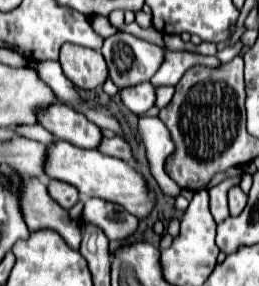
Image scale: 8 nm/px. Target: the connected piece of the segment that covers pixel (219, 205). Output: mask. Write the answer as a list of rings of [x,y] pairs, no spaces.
[[[230,177],[230,179],[224,179],[222,183],[218,183],[216,187],[208,189],[210,193],[210,211],[216,219],[216,223],[224,221],[230,213],[228,213],[228,199],[226,199],[226,193],[232,185],[238,185],[240,183],[240,177]]]

